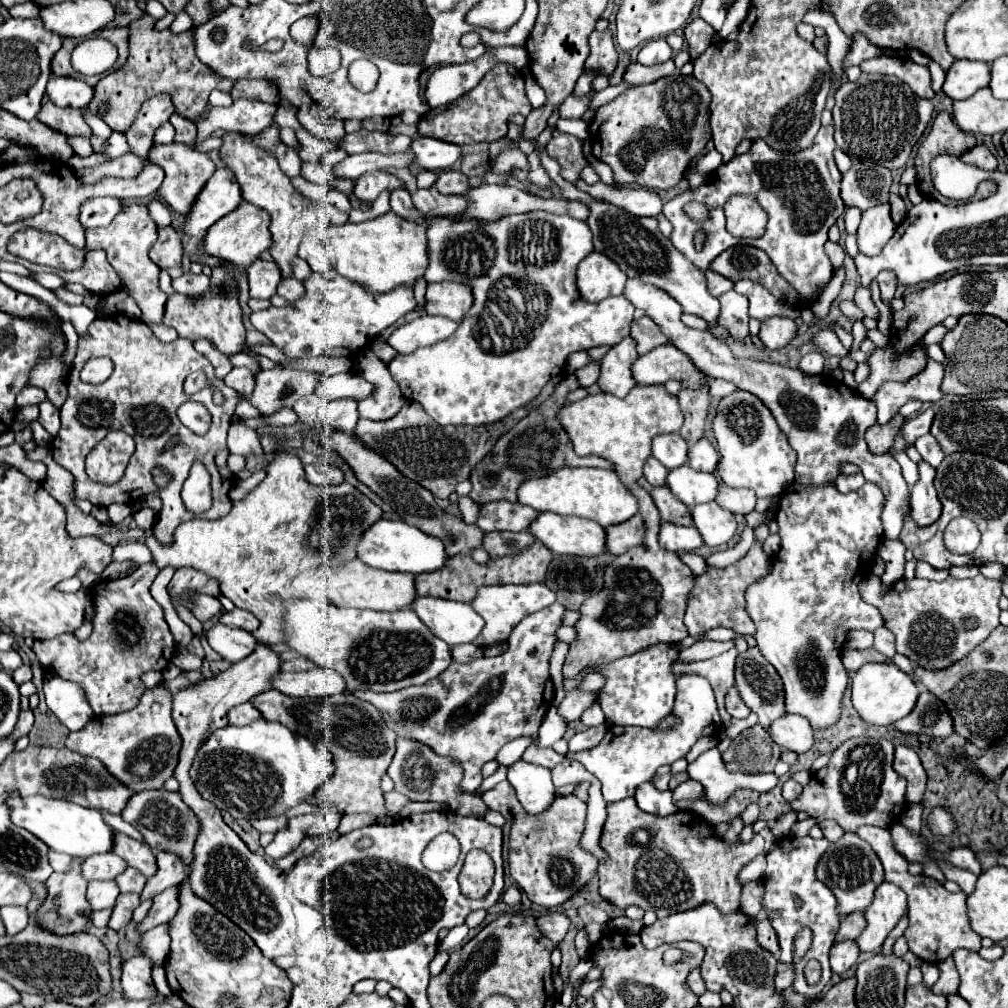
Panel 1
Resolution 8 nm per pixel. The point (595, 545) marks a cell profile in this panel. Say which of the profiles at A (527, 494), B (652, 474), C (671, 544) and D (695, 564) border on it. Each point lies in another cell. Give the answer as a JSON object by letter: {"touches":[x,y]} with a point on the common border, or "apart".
{"A":{"touches":[575,515]},"B":"apart","C":"apart","D":"apart"}

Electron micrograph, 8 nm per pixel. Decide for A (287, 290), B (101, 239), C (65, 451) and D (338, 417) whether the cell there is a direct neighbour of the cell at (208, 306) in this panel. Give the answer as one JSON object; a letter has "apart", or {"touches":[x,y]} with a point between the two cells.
{"A":"apart","B":{"touches":[164,309]},"C":{"touches":[186,337]},"D":"apart"}

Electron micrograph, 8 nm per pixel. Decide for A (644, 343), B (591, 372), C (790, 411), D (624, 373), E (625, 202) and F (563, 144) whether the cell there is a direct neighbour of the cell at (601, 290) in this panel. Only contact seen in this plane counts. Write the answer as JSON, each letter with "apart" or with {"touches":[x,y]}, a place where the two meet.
{"A":"apart","B":"apart","C":{"touches":[624,286]},"D":"apart","E":"apart","F":"apart"}

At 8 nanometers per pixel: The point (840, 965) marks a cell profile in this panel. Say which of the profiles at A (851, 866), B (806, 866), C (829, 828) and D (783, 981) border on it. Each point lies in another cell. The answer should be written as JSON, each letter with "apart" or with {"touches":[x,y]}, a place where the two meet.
{"A":"apart","B":{"touches":[829,958]},"C":"apart","D":"apart"}

